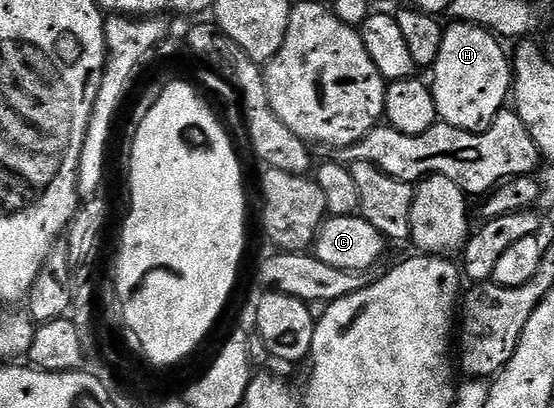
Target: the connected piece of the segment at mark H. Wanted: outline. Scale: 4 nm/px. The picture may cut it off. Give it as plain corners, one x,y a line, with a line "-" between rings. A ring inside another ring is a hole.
454,21
445,26
440,55
432,67
436,111
445,124
469,133
483,133
503,112
512,93
512,61
502,50
503,42
489,29

